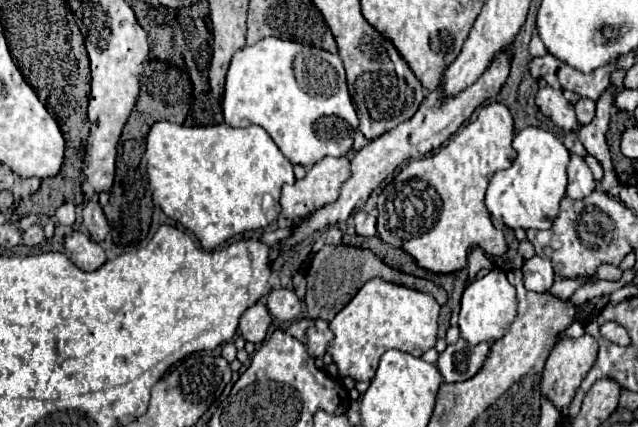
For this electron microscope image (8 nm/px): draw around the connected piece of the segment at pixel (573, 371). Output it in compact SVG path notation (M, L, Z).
M584 334L584 336L576 338L576 340L564 336L564 338L552 348L552 352L550 352L548 360L546 360L546 366L544 366L544 372L542 372L542 394L544 394L552 404L556 404L558 410L566 408L566 406L572 402L572 398L574 398L574 394L576 394L580 382L584 380L584 376L586 376L588 370L592 368L596 356L598 356L598 342L596 342L590 334Z

